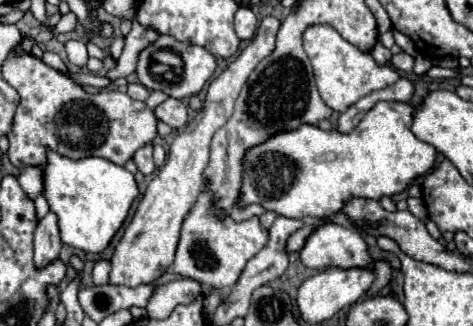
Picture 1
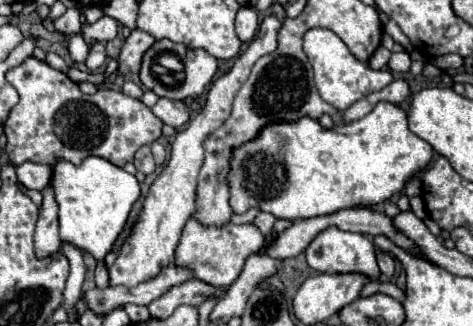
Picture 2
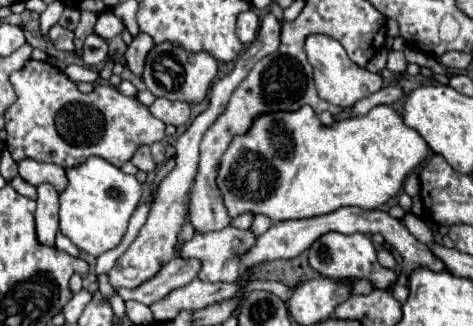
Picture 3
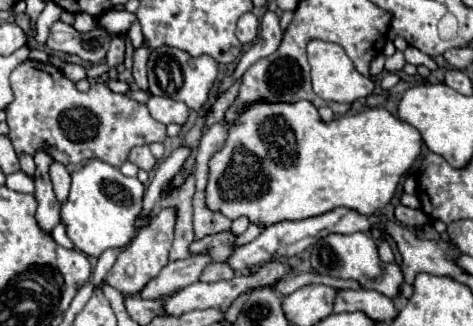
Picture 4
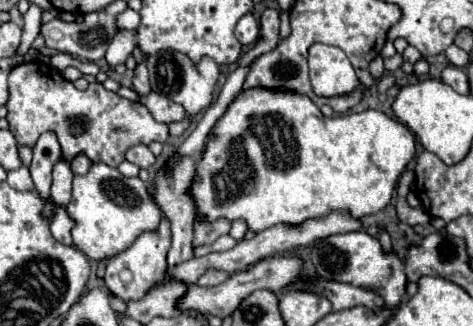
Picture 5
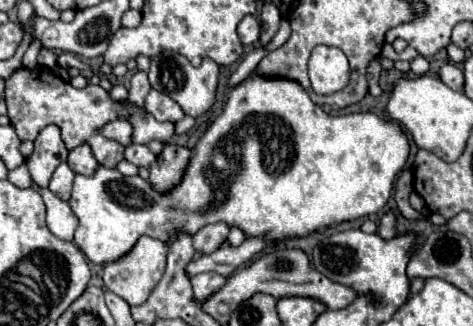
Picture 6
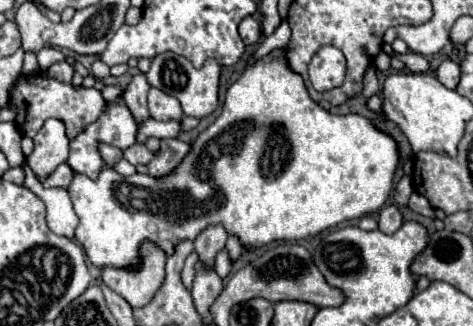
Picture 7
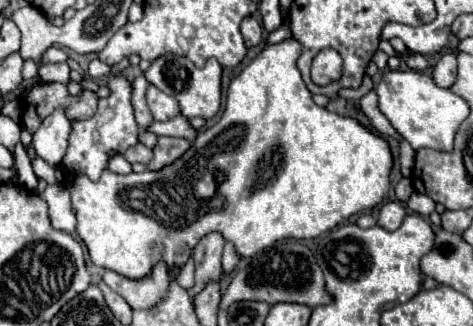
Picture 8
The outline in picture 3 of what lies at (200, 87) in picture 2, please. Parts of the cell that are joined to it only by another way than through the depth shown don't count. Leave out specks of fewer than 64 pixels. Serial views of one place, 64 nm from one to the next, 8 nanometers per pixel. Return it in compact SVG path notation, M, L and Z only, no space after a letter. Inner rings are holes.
M164 42L164 44L154 46L154 48L150 50L148 58L146 58L144 84L146 84L146 88L148 88L154 96L162 96L162 98L168 98L168 100L182 100L182 102L188 102L188 104L200 104L200 102L206 98L206 94L208 94L210 84L212 84L212 80L216 78L216 72L218 72L218 62L216 62L208 52L192 54L192 52L186 52L186 50L178 48L178 46L172 46L172 44ZM164 56L174 58L174 60L182 66L182 74L172 76L172 88L166 88L166 86L158 80L158 76L156 76L156 72L154 72L154 64L160 62Z

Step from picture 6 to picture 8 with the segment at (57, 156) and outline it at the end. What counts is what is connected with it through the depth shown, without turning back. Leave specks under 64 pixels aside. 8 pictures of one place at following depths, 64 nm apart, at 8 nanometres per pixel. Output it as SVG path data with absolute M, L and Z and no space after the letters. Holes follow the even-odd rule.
M56 108L56 112L46 116L42 126L34 132L36 154L40 158L44 158L48 164L58 166L62 162L64 150L68 146L70 126L72 126L72 122L68 120L64 108Z

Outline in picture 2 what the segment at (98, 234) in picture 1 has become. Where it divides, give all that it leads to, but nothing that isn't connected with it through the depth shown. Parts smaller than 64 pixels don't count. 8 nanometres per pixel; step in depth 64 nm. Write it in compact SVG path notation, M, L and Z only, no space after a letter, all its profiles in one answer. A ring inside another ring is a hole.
M88 156L80 166L60 160L54 166L52 188L60 206L60 238L80 250L90 252L97 261L95 283L100 288L110 286L104 254L112 250L114 242L118 240L128 222L130 208L138 200L138 180L104 158Z

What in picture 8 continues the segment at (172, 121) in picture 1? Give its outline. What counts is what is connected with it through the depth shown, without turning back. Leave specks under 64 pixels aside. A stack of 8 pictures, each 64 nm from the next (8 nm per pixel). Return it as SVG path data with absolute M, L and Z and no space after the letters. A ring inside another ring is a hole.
M148 86L148 90L146 90L146 104L148 104L154 120L158 120L158 122L170 120L170 118L180 114L178 102L172 96L168 96L162 90L158 90L156 86Z

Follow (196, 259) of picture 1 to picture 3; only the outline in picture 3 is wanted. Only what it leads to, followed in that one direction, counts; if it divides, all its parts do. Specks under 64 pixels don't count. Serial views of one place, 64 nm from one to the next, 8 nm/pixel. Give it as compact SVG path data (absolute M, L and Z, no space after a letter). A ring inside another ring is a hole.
M228 226L220 232L196 232L190 242L182 246L182 258L198 258L202 260L202 268L198 278L206 282L234 282L240 278L240 268L238 268L238 256L246 252L254 244L254 234L250 230L238 230L234 226Z

